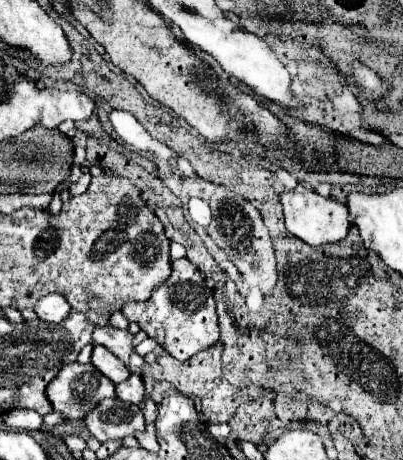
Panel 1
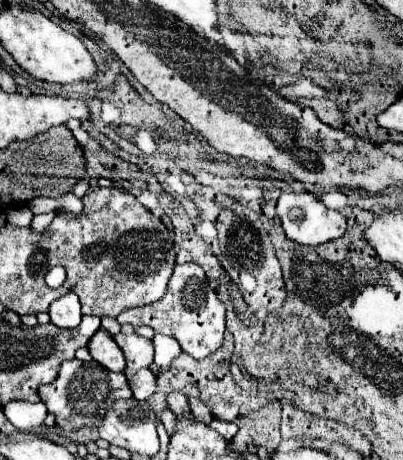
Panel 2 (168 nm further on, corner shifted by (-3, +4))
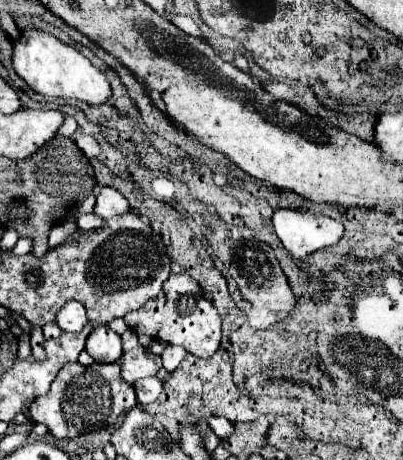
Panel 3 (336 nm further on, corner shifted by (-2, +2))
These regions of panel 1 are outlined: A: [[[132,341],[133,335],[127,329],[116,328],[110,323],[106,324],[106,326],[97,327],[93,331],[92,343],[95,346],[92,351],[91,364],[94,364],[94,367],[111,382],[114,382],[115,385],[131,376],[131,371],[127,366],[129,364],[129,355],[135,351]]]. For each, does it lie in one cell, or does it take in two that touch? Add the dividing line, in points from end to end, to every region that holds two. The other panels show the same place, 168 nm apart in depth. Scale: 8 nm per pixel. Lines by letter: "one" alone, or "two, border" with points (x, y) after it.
A: two, border (95, 345), (103, 345), (127, 365)

